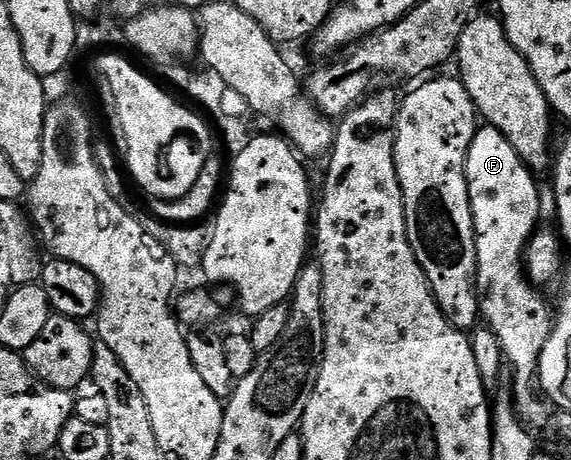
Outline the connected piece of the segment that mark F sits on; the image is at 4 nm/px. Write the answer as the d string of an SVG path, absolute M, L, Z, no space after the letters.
M490 124L477 128L470 143L470 151L466 155L464 170L476 232L476 287L480 298L482 321L487 328L494 331L504 352L505 362L516 372L515 396L528 397L538 377L540 353L550 339L554 324L553 310L548 310L548 301L540 294L543 292L528 280L524 262L528 242L538 229L536 212L540 209L540 193L536 190L535 179L532 178L535 177L533 170L527 168L518 151L510 147L506 135L502 135L502 131L498 131Z

